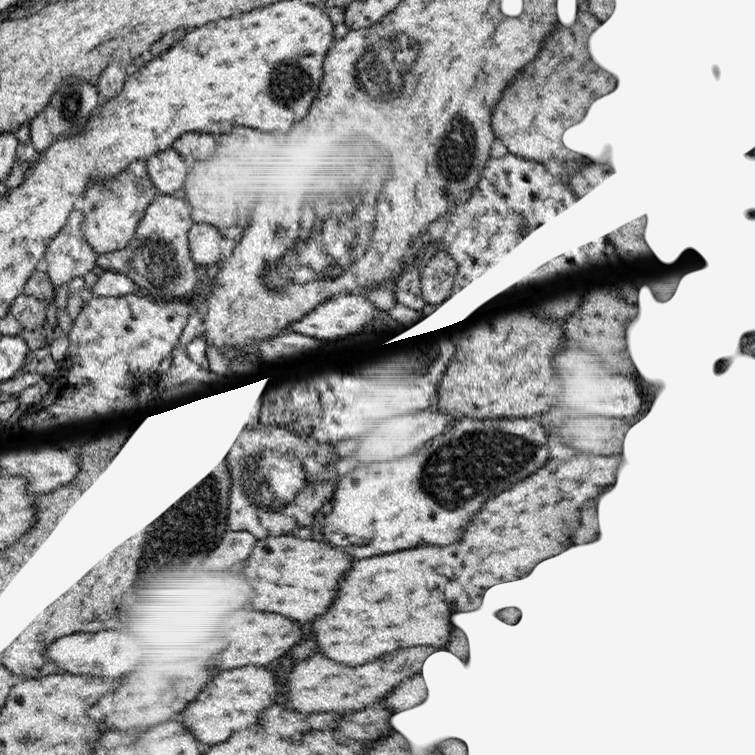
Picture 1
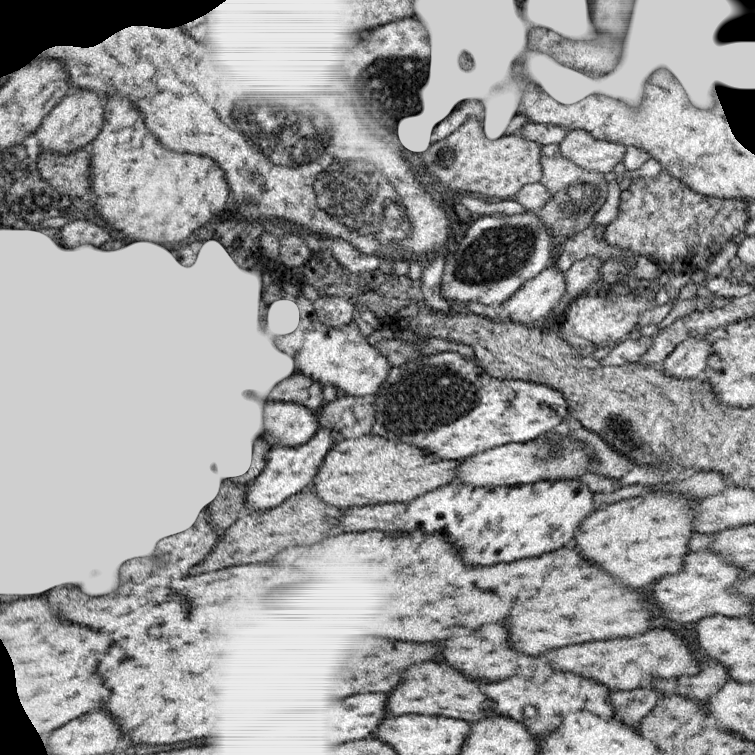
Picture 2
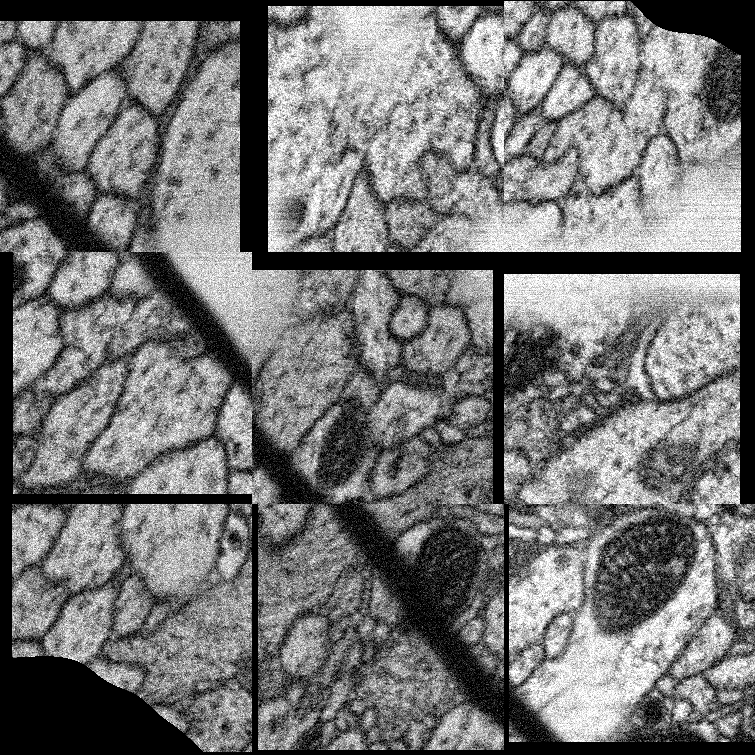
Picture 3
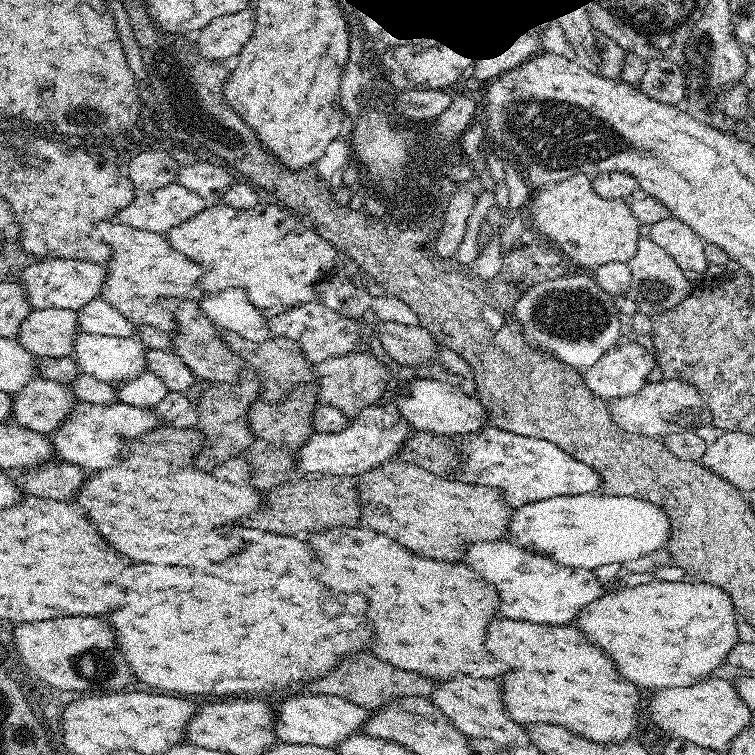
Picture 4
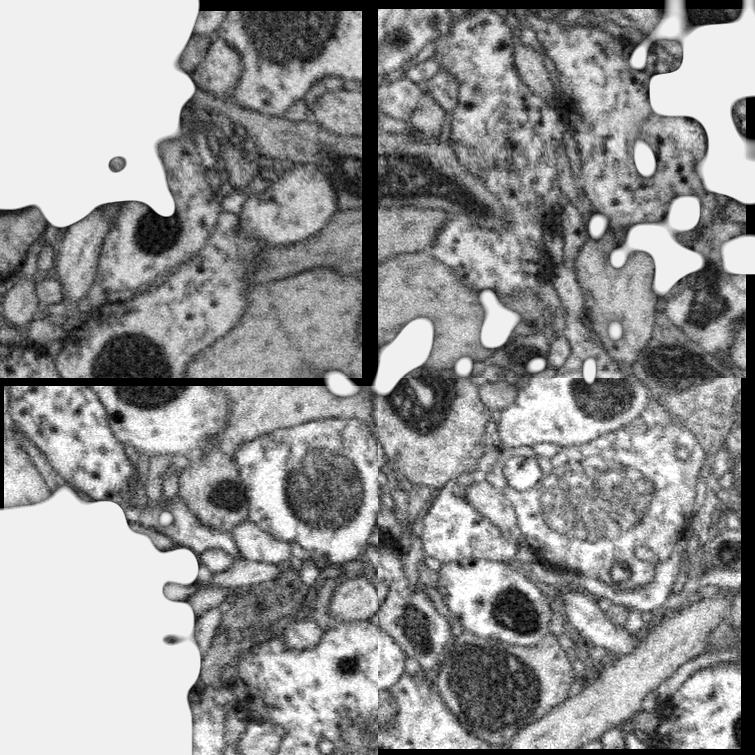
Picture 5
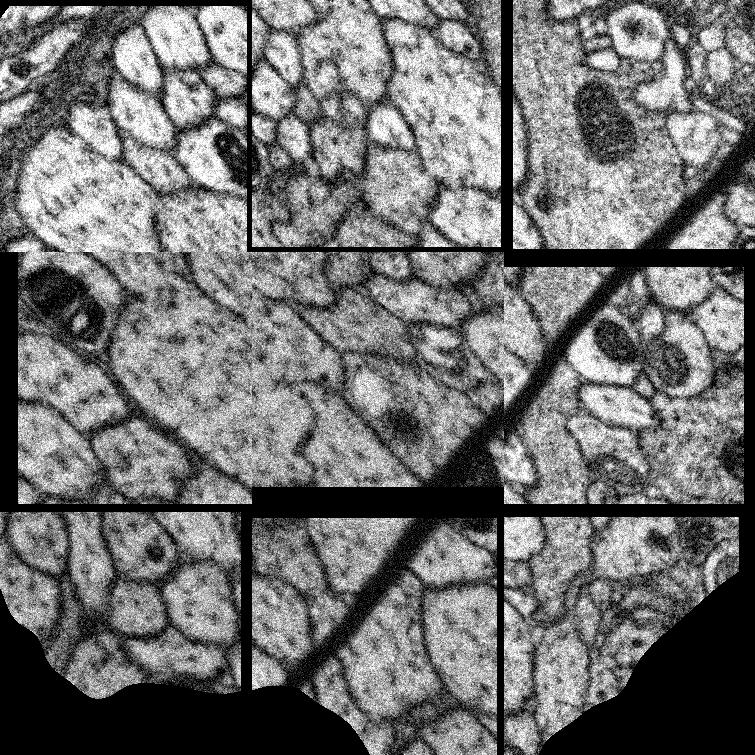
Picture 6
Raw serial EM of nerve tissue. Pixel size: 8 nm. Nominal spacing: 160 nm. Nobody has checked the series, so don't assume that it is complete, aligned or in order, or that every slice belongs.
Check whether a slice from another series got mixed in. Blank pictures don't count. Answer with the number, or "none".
5

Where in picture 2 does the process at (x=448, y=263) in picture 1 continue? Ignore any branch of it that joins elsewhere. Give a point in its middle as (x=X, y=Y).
(x=336, y=312)

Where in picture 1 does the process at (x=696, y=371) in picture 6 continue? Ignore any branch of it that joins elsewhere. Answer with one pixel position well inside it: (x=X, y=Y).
(x=158, y=263)

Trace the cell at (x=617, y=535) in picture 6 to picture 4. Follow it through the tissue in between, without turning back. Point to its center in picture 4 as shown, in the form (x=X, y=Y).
(x=747, y=461)

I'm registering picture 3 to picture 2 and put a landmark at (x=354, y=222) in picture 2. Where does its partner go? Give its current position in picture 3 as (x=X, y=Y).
(x=542, y=473)

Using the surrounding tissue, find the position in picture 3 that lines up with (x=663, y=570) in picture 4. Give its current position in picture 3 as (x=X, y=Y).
(x=227, y=571)

